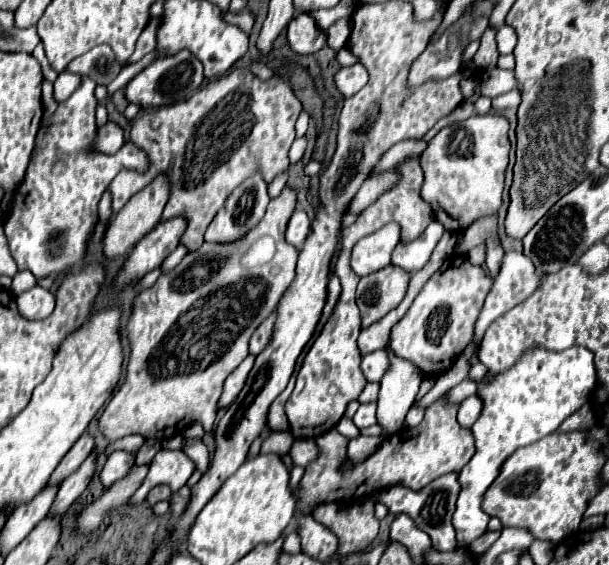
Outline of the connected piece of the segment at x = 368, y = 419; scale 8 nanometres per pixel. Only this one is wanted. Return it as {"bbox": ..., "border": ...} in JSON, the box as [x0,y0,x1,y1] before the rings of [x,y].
{"bbox":[353,402,377,428],"border":[[[377,402],[361,404],[353,416],[353,422],[357,424],[357,428],[367,428],[367,426],[377,424]]]}

